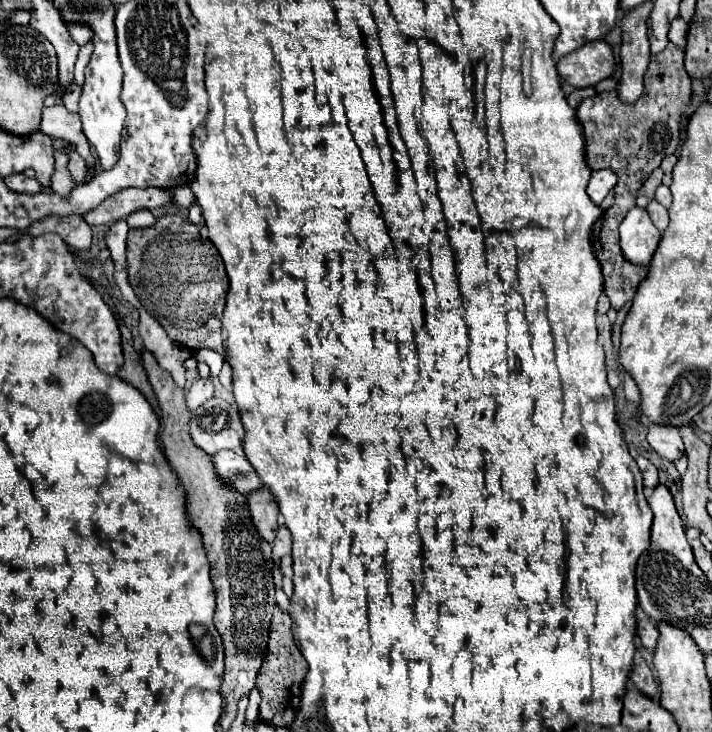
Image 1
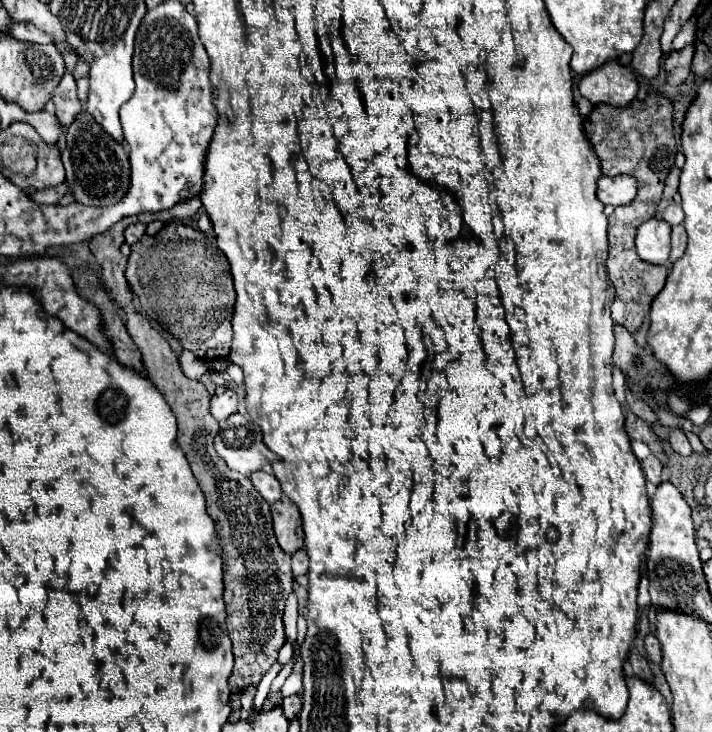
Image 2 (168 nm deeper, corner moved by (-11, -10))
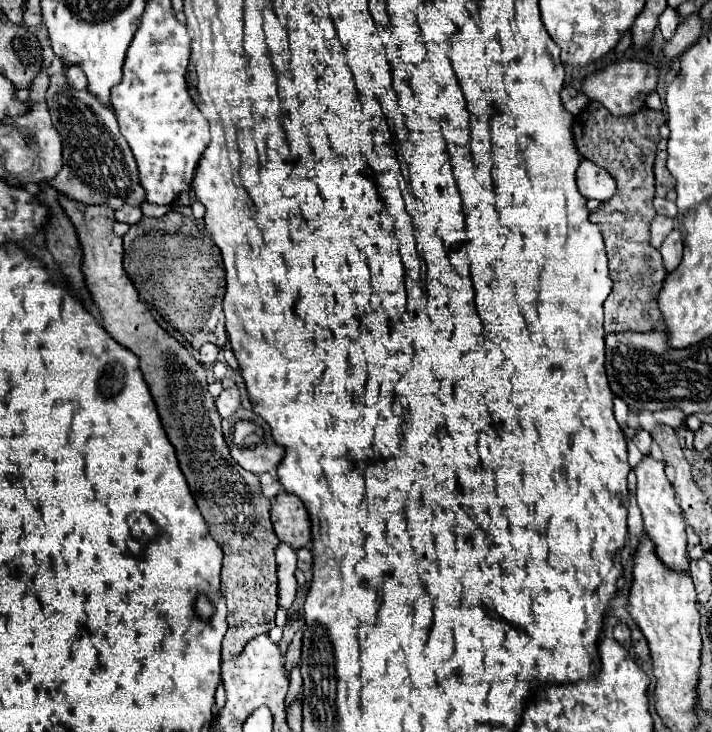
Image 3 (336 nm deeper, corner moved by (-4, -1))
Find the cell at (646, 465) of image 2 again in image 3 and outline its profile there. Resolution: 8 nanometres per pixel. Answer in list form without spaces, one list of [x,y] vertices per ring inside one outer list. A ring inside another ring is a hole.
[[[639,430],[639,432],[635,434],[633,442],[635,442],[635,446],[641,450],[643,456],[649,456],[649,454],[651,454],[651,436],[649,436],[647,430]]]

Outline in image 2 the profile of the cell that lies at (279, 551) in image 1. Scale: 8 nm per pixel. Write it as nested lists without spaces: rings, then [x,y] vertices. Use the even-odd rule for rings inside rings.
[[[300,549],[292,555],[292,573],[294,573],[294,577],[308,573],[308,555],[304,549]]]

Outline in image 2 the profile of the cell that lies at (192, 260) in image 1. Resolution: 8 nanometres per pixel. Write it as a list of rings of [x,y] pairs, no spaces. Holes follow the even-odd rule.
[[[168,221],[154,237],[144,235],[132,245],[126,279],[146,315],[174,335],[184,349],[208,363],[228,357],[236,295],[228,259],[214,239],[182,221]]]

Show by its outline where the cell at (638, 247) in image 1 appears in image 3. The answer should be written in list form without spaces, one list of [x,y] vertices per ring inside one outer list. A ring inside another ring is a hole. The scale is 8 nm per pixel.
[[[655,216],[653,222],[651,222],[651,228],[649,228],[649,232],[651,232],[651,246],[653,246],[653,248],[659,248],[659,246],[663,244],[665,236],[673,230],[673,226],[675,226],[673,218]]]

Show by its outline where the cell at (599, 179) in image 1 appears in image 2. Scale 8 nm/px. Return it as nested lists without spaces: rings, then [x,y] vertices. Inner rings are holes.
[[[618,175],[618,177],[600,177],[598,179],[598,199],[604,205],[628,205],[636,197],[636,179],[630,175]]]

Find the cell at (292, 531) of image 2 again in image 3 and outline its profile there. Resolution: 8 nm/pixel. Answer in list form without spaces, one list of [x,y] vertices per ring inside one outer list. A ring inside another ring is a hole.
[[[287,492],[277,494],[271,506],[271,522],[281,542],[291,548],[303,548],[311,542],[311,522],[303,502]]]

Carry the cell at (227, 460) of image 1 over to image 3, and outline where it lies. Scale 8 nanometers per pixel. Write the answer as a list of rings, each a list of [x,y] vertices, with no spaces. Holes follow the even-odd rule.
[[[267,472],[267,474],[261,474],[259,480],[261,480],[261,490],[263,490],[263,494],[265,494],[269,500],[273,500],[273,498],[277,496],[277,492],[281,490],[281,484],[279,484],[277,476],[275,476],[273,472]]]

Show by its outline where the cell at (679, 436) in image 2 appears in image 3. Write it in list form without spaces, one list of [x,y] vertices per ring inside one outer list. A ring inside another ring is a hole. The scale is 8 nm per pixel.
[[[669,408],[669,410],[661,410],[661,412],[653,412],[653,416],[655,416],[657,422],[663,422],[663,424],[675,428],[675,430],[685,424],[685,416],[681,414],[681,410]]]

